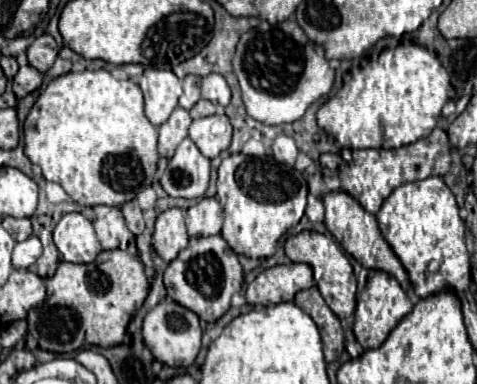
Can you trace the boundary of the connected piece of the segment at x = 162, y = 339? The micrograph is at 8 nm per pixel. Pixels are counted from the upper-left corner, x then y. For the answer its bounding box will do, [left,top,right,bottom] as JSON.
[142,299,202,367]

